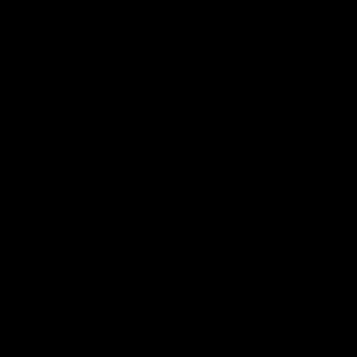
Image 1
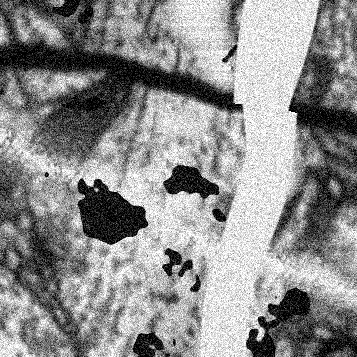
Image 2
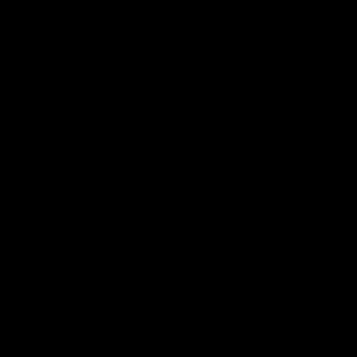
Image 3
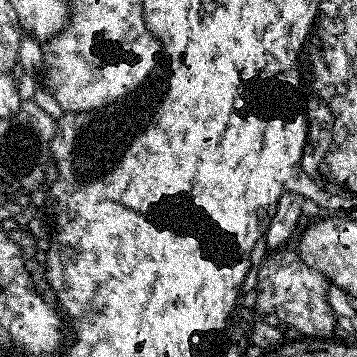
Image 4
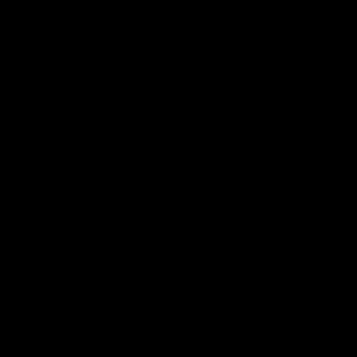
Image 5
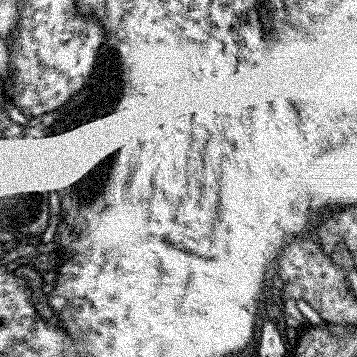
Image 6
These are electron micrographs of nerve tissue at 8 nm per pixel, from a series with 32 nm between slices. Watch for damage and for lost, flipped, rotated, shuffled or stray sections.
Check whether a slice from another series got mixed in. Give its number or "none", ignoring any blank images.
none

